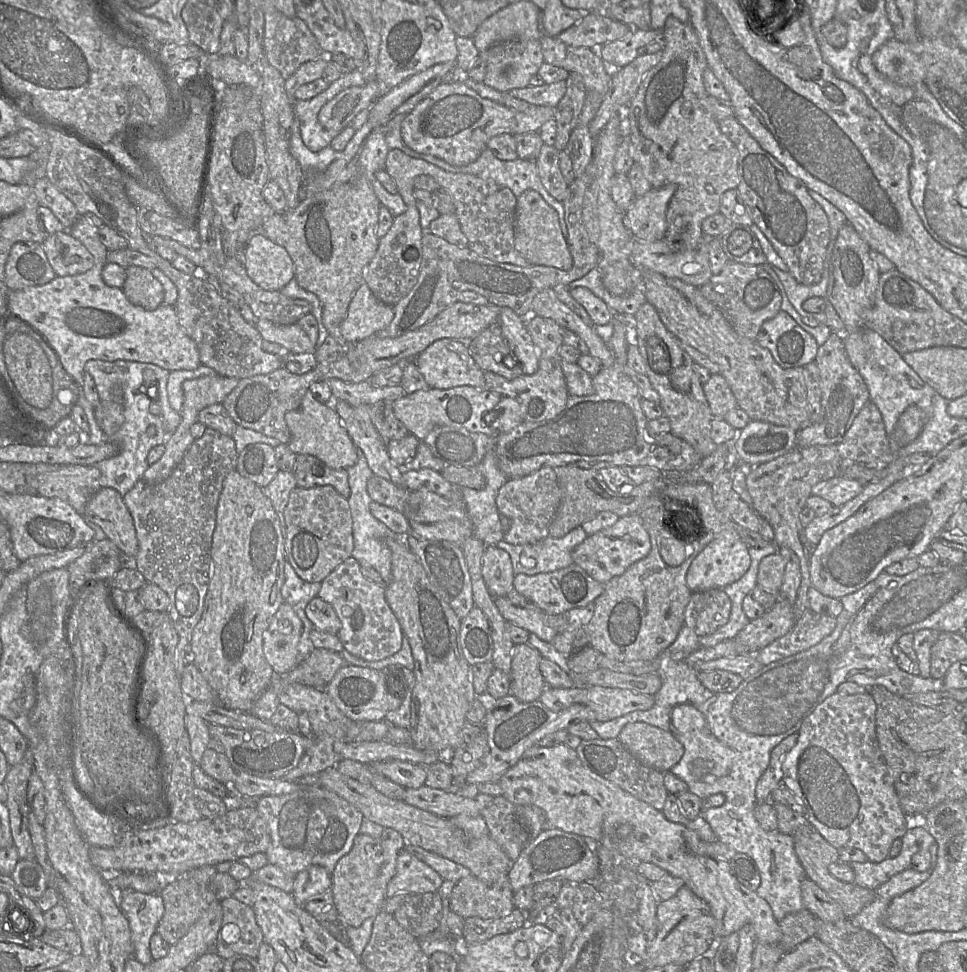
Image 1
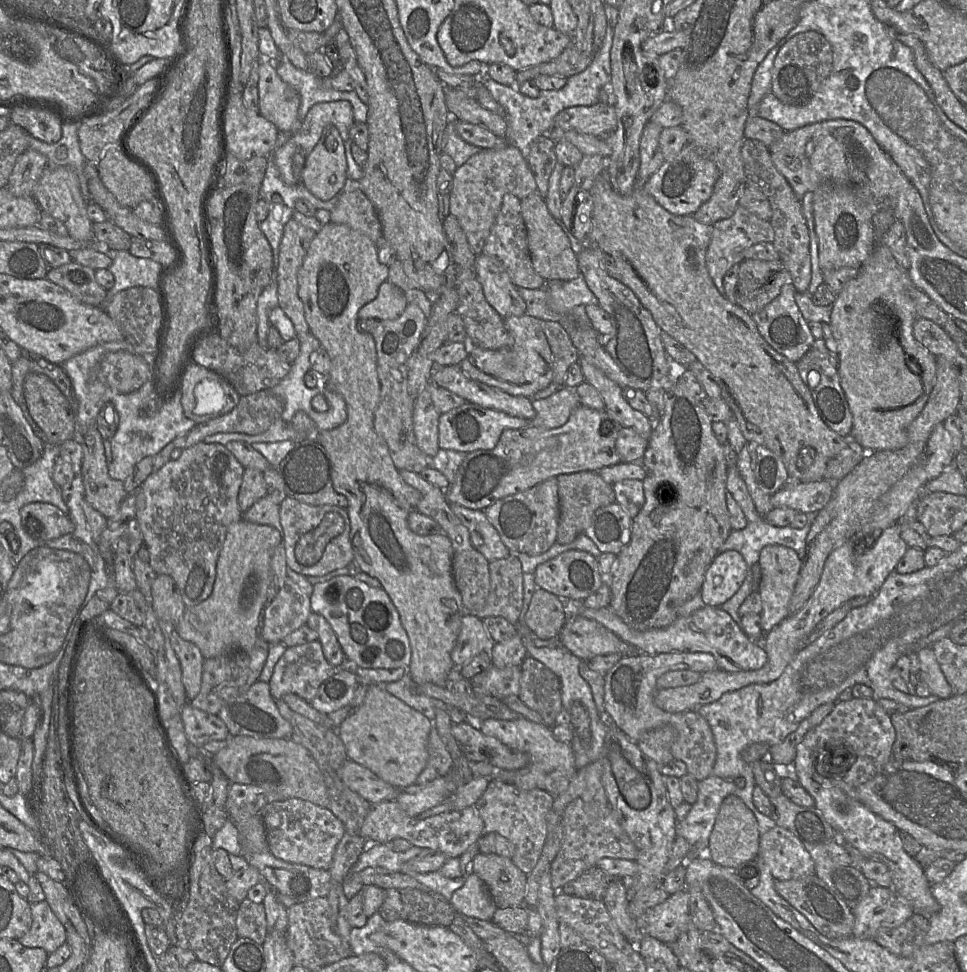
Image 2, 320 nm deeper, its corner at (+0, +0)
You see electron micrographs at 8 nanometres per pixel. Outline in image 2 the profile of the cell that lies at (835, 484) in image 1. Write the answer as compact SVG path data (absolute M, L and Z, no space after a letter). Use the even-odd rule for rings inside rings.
M822 479L816 482L788 482L771 496L773 508L788 507L798 513L814 516L830 500L835 483Z

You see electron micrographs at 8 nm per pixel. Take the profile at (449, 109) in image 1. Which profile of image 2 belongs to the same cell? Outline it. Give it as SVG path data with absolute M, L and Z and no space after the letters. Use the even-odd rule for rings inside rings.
M598 102L591 106L574 106L560 111L554 118L553 129L607 136L616 126L617 116L614 105L611 102Z

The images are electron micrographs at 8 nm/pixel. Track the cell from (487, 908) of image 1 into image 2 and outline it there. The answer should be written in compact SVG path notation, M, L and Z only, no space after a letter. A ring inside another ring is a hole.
M478 853L472 861L471 873L476 874L484 882L498 908L524 905L527 875L511 858Z

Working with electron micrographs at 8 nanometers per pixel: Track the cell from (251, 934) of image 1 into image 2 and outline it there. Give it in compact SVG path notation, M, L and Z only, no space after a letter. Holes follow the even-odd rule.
M244 899L236 917L236 931L238 938L249 938L263 944L268 934L264 905Z

